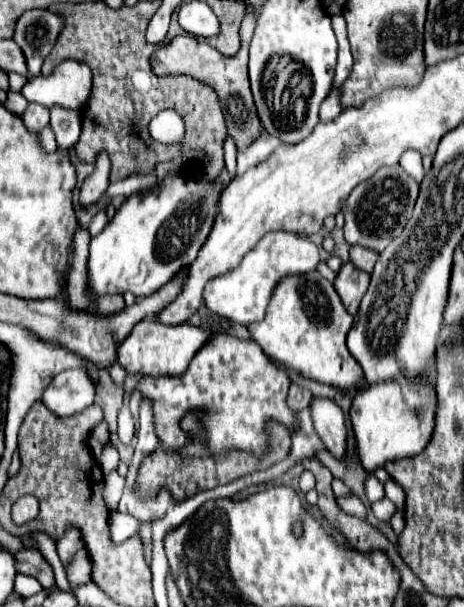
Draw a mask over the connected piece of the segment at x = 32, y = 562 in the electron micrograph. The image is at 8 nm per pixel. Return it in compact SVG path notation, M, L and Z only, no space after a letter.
M24 549L16 553L16 571L36 577L44 589L54 585L54 571L50 563L42 557L42 553L36 549Z

